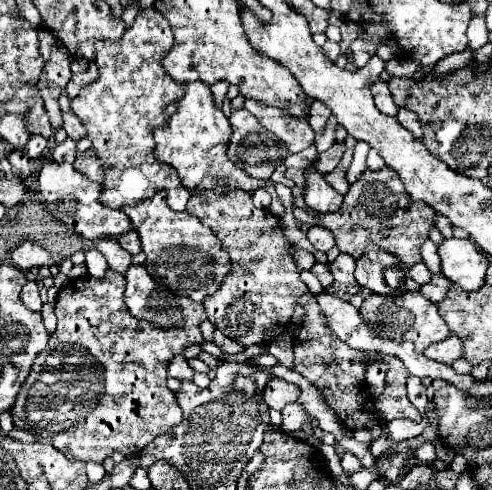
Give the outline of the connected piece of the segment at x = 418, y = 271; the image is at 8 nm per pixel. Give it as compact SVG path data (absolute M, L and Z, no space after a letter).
M425 263L413 265L413 267L411 267L411 275L413 275L413 279L415 279L419 285L429 283L429 279L431 279L431 273L429 273L429 269L425 267Z

